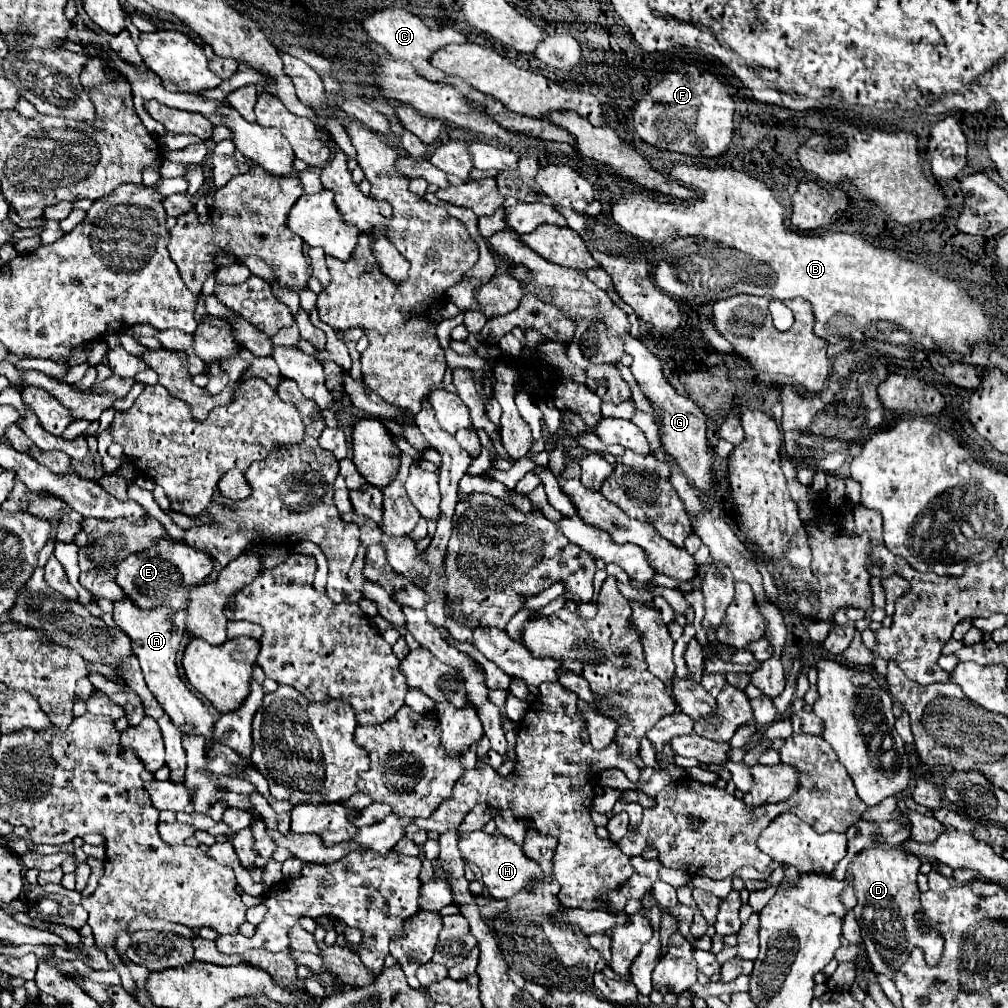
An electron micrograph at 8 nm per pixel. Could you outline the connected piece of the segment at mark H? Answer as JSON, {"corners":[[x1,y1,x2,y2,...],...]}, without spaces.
{"corners":[[476,830,476,832,468,832,468,834,460,834,458,848,460,848,464,860,474,862,482,870,482,884,490,892,490,896,496,900,506,900,506,898,522,892,530,884,532,878,542,874,540,866,536,862,532,862,530,858,526,858,522,854,522,848,518,844,510,842,510,838,506,838,506,836,492,836,492,834,484,834,484,832]]}

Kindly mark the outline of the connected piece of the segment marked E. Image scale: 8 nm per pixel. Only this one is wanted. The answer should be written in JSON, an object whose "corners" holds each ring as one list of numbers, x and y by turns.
{"corners":[[158,540,150,550,142,550,136,554,130,554,126,560,118,564,116,584,138,602,142,608,158,608,158,606,170,606,170,608,186,608,190,586,196,586,204,582,204,578,212,572,212,558,208,554,202,554,200,550,194,550,186,544]]}

